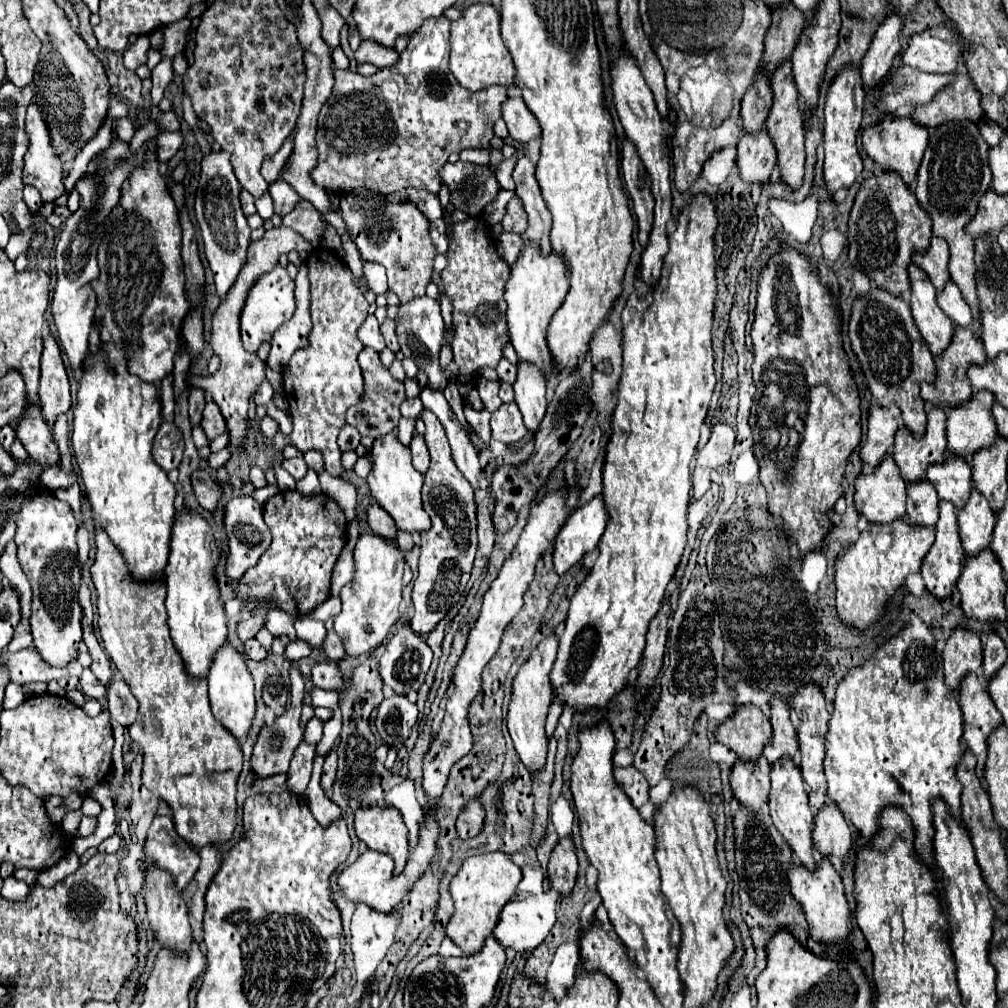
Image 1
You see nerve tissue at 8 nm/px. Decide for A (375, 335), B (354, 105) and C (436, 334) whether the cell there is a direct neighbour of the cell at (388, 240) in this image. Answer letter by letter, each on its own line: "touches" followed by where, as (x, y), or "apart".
A: apart
B: touches (366, 188)
C: touches (413, 299)

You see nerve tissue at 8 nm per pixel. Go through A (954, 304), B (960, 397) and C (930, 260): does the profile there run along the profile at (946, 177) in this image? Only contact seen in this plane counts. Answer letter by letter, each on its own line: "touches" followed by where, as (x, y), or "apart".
A: touches (965, 299)
B: touches (973, 332)
C: touches (948, 253)

